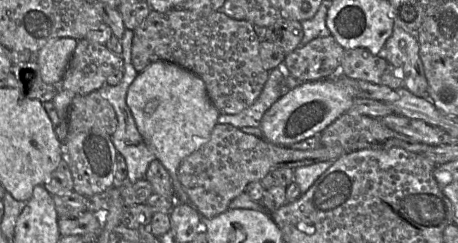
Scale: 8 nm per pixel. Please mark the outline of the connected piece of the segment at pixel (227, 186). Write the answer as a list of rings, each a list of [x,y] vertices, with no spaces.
[[[218,123],[208,142],[182,161],[178,178],[195,209],[202,217],[210,219],[227,211],[231,201],[242,194],[249,183],[260,181],[274,169],[296,169],[316,162],[335,161],[346,153],[341,147],[314,150],[282,147],[245,134],[230,124]]]

